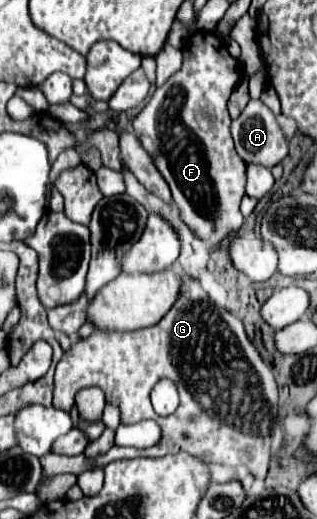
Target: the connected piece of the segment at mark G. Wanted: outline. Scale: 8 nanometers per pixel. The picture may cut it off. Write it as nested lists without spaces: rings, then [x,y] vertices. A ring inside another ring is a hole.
[[[183,279],[181,297],[173,305],[173,309],[153,327],[143,327],[137,331],[125,331],[119,333],[111,329],[95,331],[93,335],[85,339],[77,339],[69,351],[65,351],[63,359],[57,363],[55,371],[55,389],[53,389],[53,407],[71,411],[75,393],[83,387],[101,387],[107,401],[117,405],[121,409],[121,423],[131,425],[139,423],[143,419],[155,419],[163,431],[159,445],[151,449],[135,449],[135,447],[115,447],[104,455],[97,455],[92,459],[83,453],[77,456],[65,456],[49,453],[41,458],[42,475],[57,475],[57,473],[83,473],[87,469],[101,469],[107,463],[115,459],[131,459],[131,457],[163,457],[169,453],[187,451],[193,457],[201,457],[209,463],[219,465],[245,465],[257,479],[265,479],[269,469],[269,457],[271,457],[271,431],[277,415],[277,385],[273,379],[273,373],[263,363],[261,355],[257,353],[255,345],[249,341],[245,327],[239,319],[225,313],[215,313],[213,303],[209,301],[209,295],[203,293],[203,289],[193,283],[193,279]],[[161,377],[169,377],[177,383],[181,403],[177,411],[169,417],[159,417],[149,401],[149,391],[153,389],[155,381]]]

